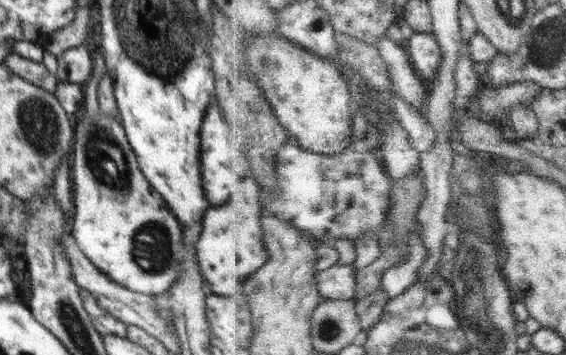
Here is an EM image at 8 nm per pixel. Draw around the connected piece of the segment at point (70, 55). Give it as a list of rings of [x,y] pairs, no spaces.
[[[85,43],[66,50],[57,59],[58,69],[56,77],[58,81],[85,85],[90,80],[94,62]]]

